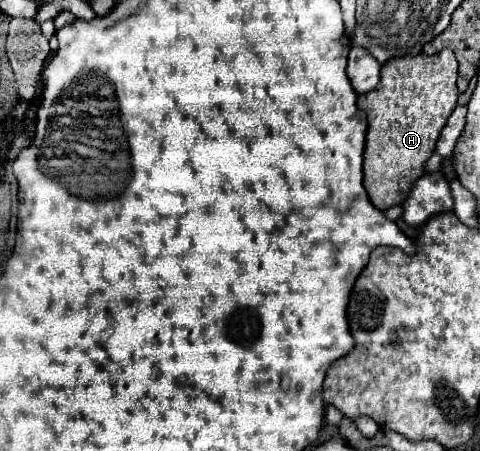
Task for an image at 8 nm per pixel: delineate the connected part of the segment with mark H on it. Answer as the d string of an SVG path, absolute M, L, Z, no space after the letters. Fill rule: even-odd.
M450 48L434 56L418 54L412 58L394 58L382 66L380 84L362 96L358 96L358 108L368 116L368 136L366 136L366 152L364 152L364 188L378 210L388 210L396 204L402 204L414 182L424 176L424 164L436 150L436 140L440 138L442 128L446 126L446 118L454 112L458 102L458 62Z

